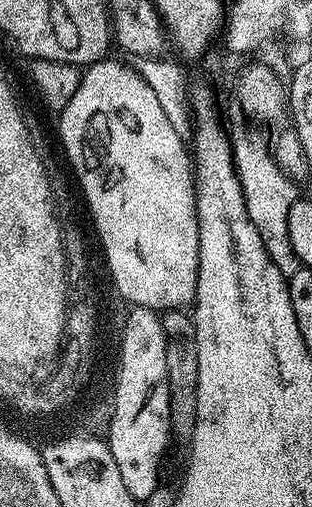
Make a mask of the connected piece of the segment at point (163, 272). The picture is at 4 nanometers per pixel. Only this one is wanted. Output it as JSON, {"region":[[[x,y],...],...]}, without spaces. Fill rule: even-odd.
{"region":[[[113,57],[99,59],[96,63],[87,64],[83,68],[78,85],[78,93],[70,97],[70,101],[59,112],[60,139],[64,142],[64,151],[72,162],[71,169],[78,180],[84,179],[86,201],[92,202],[92,212],[96,223],[100,223],[102,241],[108,243],[108,260],[110,273],[116,274],[118,289],[124,291],[128,299],[136,299],[136,304],[154,305],[157,313],[184,309],[196,298],[196,282],[198,281],[198,261],[200,260],[200,238],[198,237],[198,217],[196,216],[196,181],[194,178],[194,159],[186,146],[185,136],[177,133],[176,126],[162,109],[162,101],[158,101],[158,93],[146,85],[146,81],[127,62],[119,63]]]}

